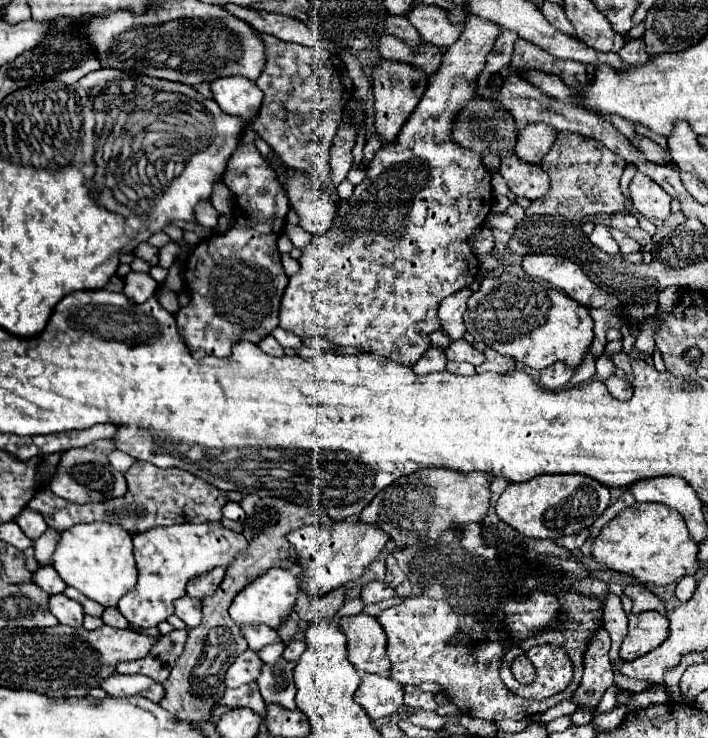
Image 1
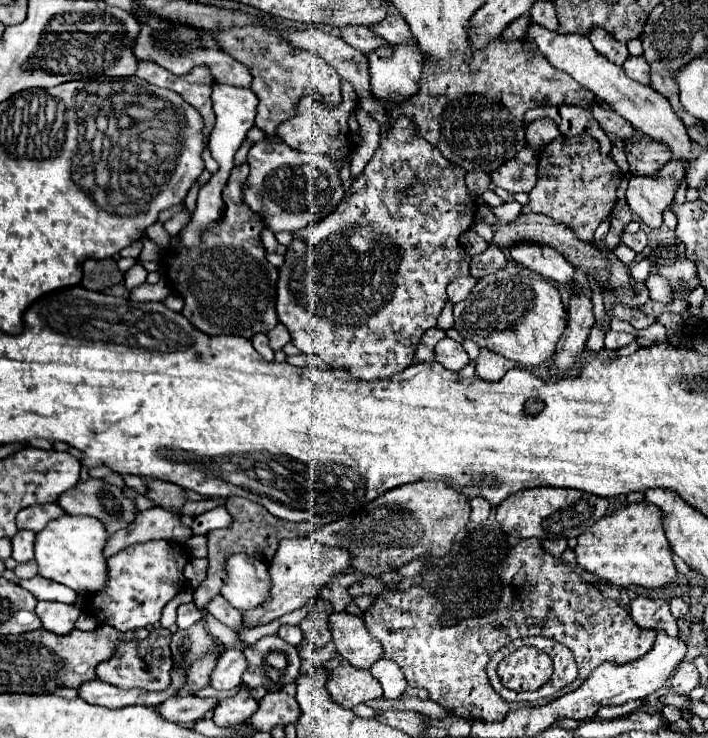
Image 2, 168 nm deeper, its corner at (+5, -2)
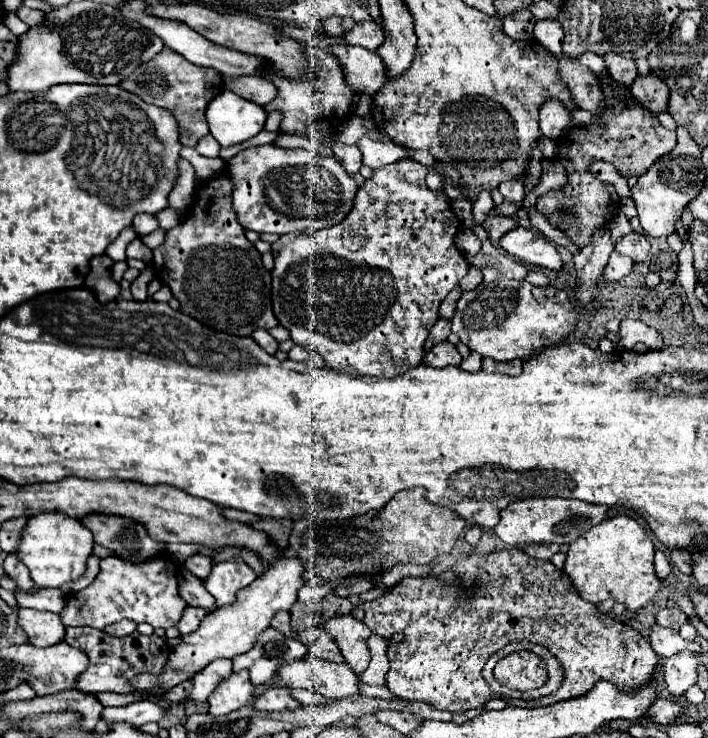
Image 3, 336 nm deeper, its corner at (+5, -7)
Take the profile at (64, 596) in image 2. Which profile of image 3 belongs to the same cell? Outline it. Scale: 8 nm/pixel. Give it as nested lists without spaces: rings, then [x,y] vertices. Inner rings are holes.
[[[47,588],[47,590],[35,590],[33,594],[17,594],[17,602],[23,608],[35,608],[35,610],[47,610],[47,612],[61,612],[61,606],[65,604],[65,596],[59,588]]]

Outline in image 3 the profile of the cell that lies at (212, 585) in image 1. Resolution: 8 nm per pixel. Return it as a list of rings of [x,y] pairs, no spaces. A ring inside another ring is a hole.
[[[193,554],[191,558],[185,560],[185,568],[187,568],[191,574],[195,574],[197,578],[201,578],[201,580],[207,578],[211,566],[213,566],[213,560],[211,560],[209,556],[205,556],[205,554]]]

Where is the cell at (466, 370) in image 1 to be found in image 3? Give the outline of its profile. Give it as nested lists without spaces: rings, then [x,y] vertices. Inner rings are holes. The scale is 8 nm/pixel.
[[[471,352],[463,362],[461,362],[461,368],[467,370],[467,372],[479,372],[481,370],[481,356]]]

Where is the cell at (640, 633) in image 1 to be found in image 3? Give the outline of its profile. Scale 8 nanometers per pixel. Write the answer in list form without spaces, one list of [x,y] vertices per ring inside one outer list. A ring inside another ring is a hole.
[[[517,548],[491,552],[485,556],[469,554],[468,557],[459,560],[452,570],[442,573],[437,578],[405,578],[393,588],[387,588],[381,598],[365,602],[363,610],[363,622],[371,628],[371,632],[377,632],[379,636],[393,636],[397,632],[405,634],[403,642],[391,644],[387,648],[387,656],[391,662],[387,670],[387,688],[391,690],[391,694],[403,700],[429,702],[439,710],[449,712],[467,712],[471,708],[485,706],[493,698],[493,692],[481,676],[481,670],[491,654],[495,654],[499,648],[515,640],[529,640],[545,646],[563,668],[565,682],[561,682],[555,694],[543,696],[541,706],[555,704],[559,700],[579,698],[587,694],[599,680],[607,680],[619,690],[633,692],[653,680],[653,672],[659,662],[657,654],[653,654],[651,644],[637,630],[609,616],[597,616],[597,608],[591,608],[591,604],[585,604],[581,598],[577,598],[563,570],[557,570],[549,560],[531,558]],[[456,578],[461,578],[466,583],[454,583]],[[451,590],[455,590],[455,594],[471,596],[451,598]]]

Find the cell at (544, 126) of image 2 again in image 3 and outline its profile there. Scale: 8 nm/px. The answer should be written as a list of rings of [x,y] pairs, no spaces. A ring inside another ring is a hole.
[[[547,100],[541,106],[539,114],[539,128],[541,134],[547,138],[559,138],[569,124],[569,110],[559,100]]]

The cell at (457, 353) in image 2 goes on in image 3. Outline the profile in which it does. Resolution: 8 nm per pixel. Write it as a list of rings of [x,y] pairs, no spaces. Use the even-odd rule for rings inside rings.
[[[439,342],[437,346],[433,346],[433,348],[423,356],[423,364],[433,366],[433,368],[459,366],[459,364],[461,364],[461,356],[459,356],[457,348],[455,348],[451,342]]]

